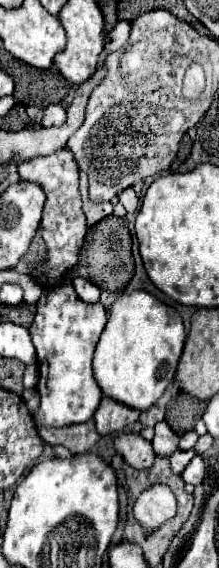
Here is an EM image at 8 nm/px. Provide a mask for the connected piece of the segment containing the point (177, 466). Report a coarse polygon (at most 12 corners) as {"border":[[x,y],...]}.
{"border":[[174,451],[170,457],[172,471],[180,475],[196,453]]}

